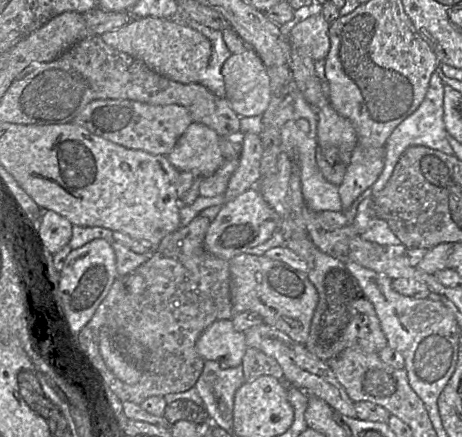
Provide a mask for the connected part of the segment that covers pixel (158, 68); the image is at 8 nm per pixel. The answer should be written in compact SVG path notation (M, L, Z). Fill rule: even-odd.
M134 18L124 26L100 36L107 45L143 61L156 73L184 84L199 83L212 54L212 44L207 37L170 18Z

